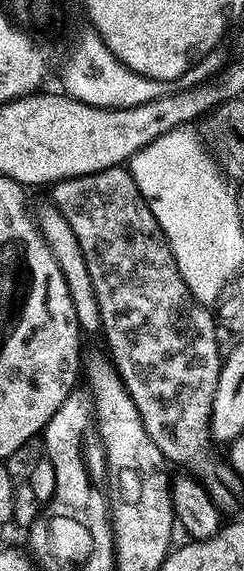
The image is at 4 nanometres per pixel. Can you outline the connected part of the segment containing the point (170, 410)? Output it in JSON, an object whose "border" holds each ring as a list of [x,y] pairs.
{"border":[[[119,166],[93,172],[87,176],[73,176],[67,180],[60,180],[53,185],[52,191],[54,191],[53,207],[58,209],[60,215],[68,222],[68,226],[72,226],[72,234],[76,234],[76,242],[80,242],[84,262],[88,262],[88,274],[92,278],[92,286],[96,290],[96,302],[100,306],[100,318],[102,319],[100,330],[102,334],[106,334],[106,344],[110,347],[108,354],[112,359],[113,367],[132,398],[132,402],[144,422],[144,430],[148,430],[152,442],[156,442],[156,446],[171,465],[186,464],[189,460],[200,455],[205,450],[206,443],[211,443],[212,440],[210,435],[212,406],[214,405],[216,386],[224,363],[224,352],[222,356],[221,350],[218,349],[218,332],[214,329],[214,316],[210,313],[213,311],[207,305],[202,304],[198,297],[188,290],[184,278],[178,273],[178,267],[174,261],[174,250],[166,241],[160,222],[156,222],[150,206],[146,204],[146,199],[140,194],[134,175],[125,167]]]}

